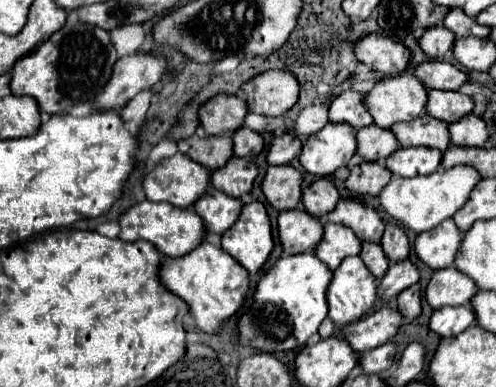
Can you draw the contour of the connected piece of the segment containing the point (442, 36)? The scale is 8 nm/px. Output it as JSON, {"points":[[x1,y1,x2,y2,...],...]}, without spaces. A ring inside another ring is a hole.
{"points":[[431,27,431,29,425,29,423,37,419,39,419,47,425,55,433,59,443,59,451,51,453,41,455,41,455,35,451,35,451,31,447,33,447,29,443,27]]}

